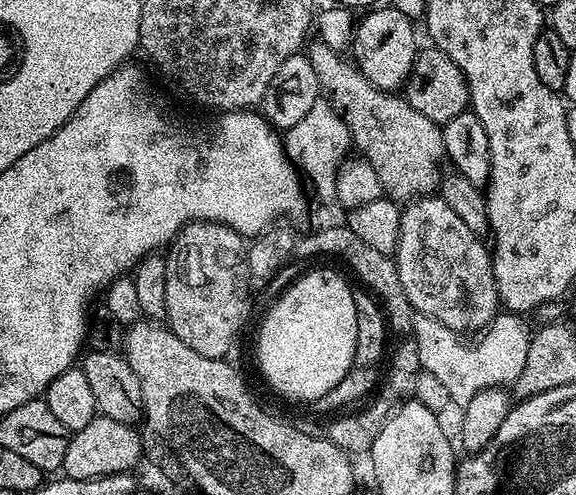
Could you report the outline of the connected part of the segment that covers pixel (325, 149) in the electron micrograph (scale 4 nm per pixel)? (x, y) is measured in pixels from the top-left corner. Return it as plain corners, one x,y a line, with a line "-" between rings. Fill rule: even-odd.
320,99
303,120
298,121
284,133
283,147
292,163
296,164
307,182
312,185
313,205
307,214
307,221
313,230
340,228
347,224
348,211
337,199
336,181
338,169
351,150
350,130
341,115
329,100

